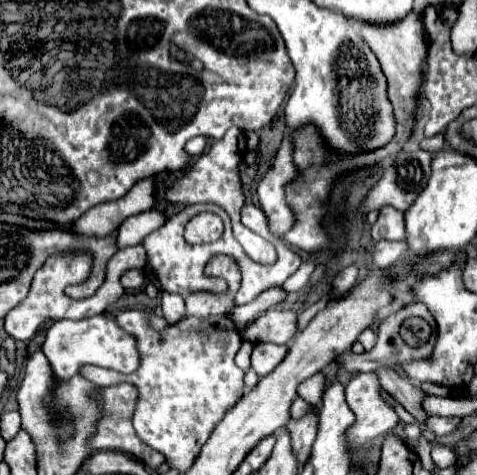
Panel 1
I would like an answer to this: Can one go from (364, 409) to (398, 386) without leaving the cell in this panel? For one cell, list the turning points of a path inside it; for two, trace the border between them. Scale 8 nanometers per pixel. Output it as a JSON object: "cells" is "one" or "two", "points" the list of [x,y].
{"cells":"two","points":[[376,372],[377,376],[379,377],[379,382],[381,383],[381,386],[384,388],[384,392]]}

